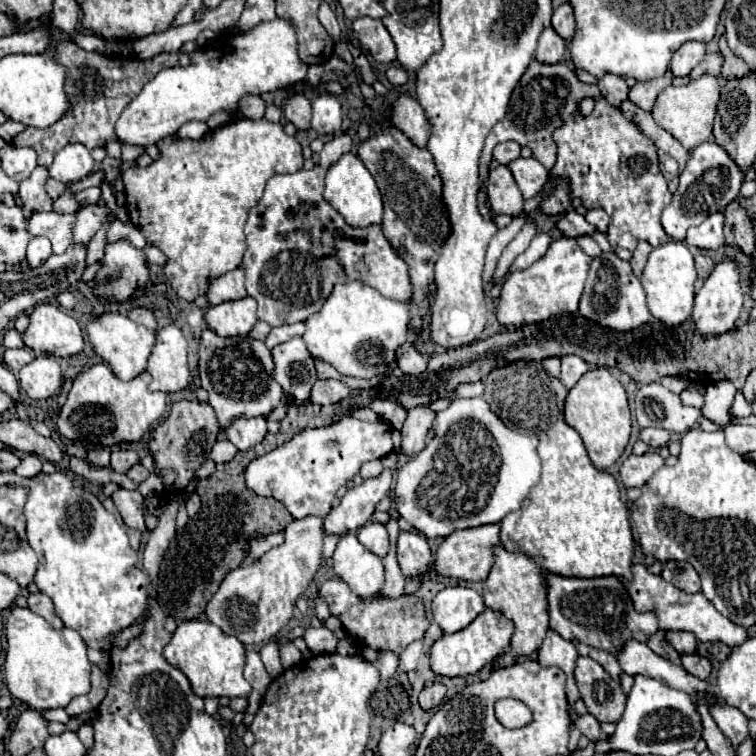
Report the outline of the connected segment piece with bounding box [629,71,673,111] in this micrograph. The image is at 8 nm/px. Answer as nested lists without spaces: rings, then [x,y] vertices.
[[[665,71],[665,75],[661,75],[661,77],[653,77],[649,81],[639,81],[635,87],[631,87],[629,101],[635,103],[637,107],[641,107],[643,111],[651,111],[659,91],[663,91],[667,85],[671,85],[671,79],[673,79],[673,73]]]

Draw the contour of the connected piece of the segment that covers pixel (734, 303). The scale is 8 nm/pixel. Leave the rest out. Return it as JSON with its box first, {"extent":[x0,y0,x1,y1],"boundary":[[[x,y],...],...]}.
{"extent":[693,259,745,335],"boundary":[[[723,259],[715,265],[713,273],[707,277],[705,285],[695,295],[695,307],[693,307],[693,321],[695,331],[699,335],[721,335],[735,327],[735,321],[739,319],[741,307],[743,307],[745,291],[741,287],[741,271],[737,259]]]}

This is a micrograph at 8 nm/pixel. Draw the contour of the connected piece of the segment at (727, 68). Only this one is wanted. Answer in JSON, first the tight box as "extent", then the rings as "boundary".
{"extent":[719,37,753,79],"boundary":[[[725,37],[719,39],[719,51],[721,51],[721,57],[723,57],[723,67],[721,67],[721,77],[723,77],[723,79],[733,79],[733,77],[739,79],[739,77],[743,77],[743,75],[747,75],[747,73],[753,73],[753,71],[747,67],[747,63],[729,49]]]}

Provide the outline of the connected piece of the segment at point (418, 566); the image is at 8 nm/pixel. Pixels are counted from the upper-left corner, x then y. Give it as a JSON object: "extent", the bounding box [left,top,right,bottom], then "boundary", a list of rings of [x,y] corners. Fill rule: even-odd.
{"extent":[397,529,433,577],"boundary":[[[415,529],[401,531],[397,539],[397,561],[403,575],[407,577],[427,573],[433,563],[433,553],[429,549],[427,537]]]}

